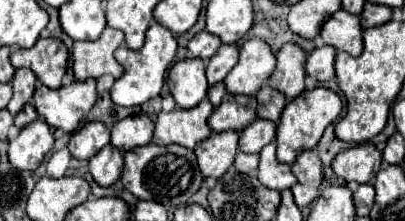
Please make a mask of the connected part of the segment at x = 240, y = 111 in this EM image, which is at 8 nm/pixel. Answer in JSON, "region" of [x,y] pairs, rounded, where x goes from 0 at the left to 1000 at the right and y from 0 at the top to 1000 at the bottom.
{"region":[[[560,425],[546,480],[536,480],[516,525],[516,570],[526,597],[556,597],[556,588],[595,597],[635,534],[630,489],[635,489],[630,434]]]}

